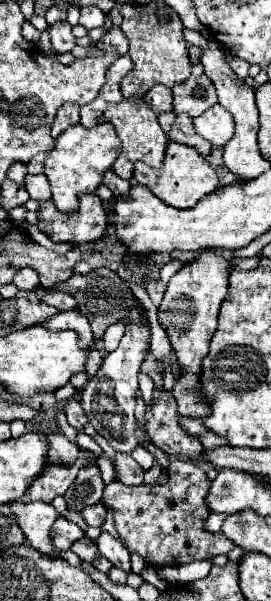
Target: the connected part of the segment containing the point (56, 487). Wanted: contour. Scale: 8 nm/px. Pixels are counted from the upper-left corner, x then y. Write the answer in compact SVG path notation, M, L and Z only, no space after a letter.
M82 449L78 461L72 467L60 467L56 463L48 463L42 475L34 479L32 487L28 487L22 501L52 501L56 495L64 495L72 485L72 481L76 479L78 469L88 465L88 459L90 455Z

